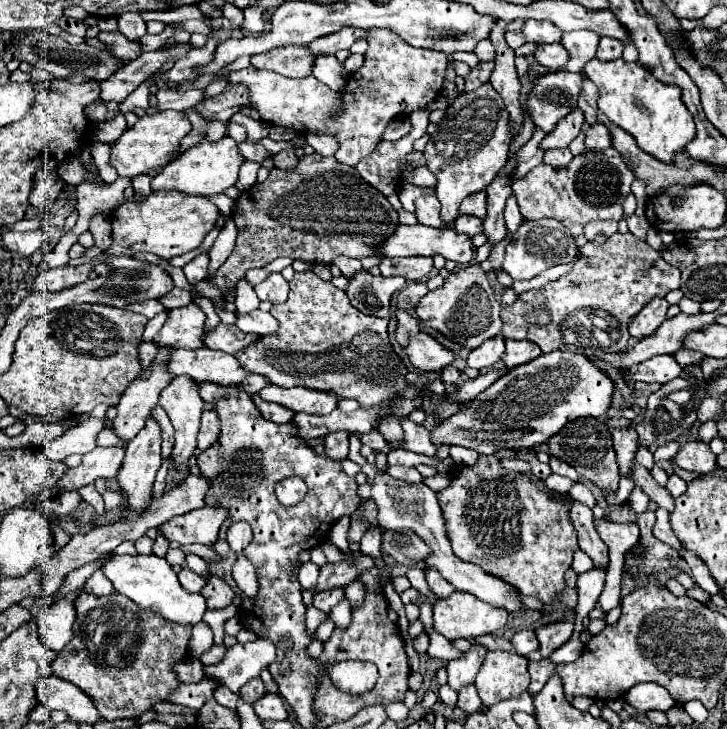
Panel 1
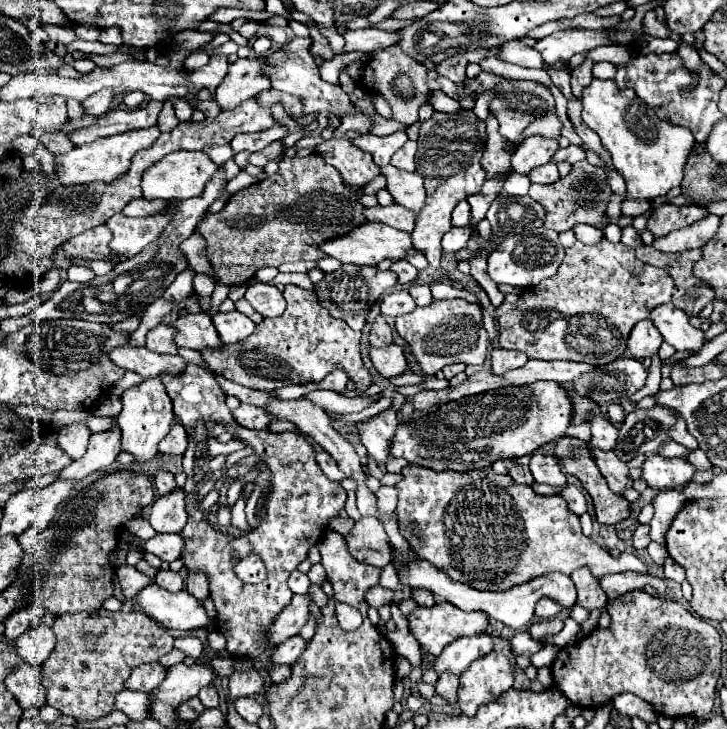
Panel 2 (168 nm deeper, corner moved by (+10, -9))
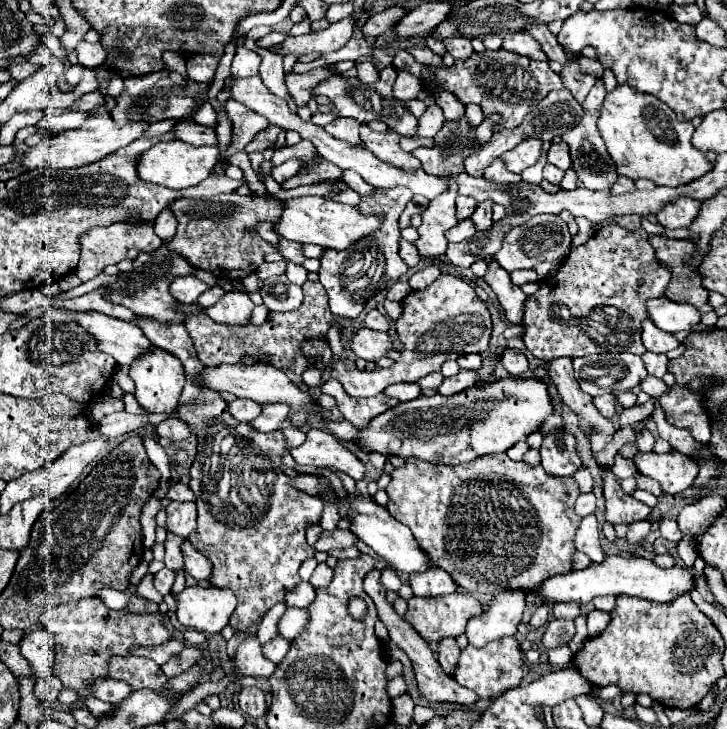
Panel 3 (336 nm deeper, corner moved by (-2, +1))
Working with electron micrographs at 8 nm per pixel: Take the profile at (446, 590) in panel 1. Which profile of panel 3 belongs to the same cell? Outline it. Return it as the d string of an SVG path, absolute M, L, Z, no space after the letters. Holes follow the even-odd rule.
M428 568L426 572L416 572L410 576L410 586L414 596L444 596L456 592L456 582L440 568Z

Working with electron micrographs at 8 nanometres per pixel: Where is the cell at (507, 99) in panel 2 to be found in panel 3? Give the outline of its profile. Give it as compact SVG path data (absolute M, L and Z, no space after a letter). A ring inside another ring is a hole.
M484 50L474 52L468 60L456 60L450 68L448 66L428 66L430 80L424 82L424 90L434 94L434 90L446 90L454 94L464 106L478 104L484 112L484 118L492 114L500 114L500 122L494 126L494 132L504 128L518 128L524 116L552 90L562 88L562 78L550 70L548 62L532 60L528 56L520 56L516 52L500 50Z

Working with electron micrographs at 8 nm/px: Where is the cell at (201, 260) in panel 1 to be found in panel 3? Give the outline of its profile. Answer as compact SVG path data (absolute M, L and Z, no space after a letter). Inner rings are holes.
M180 276L170 284L170 294L180 304L194 304L204 290L208 290L208 284L196 276Z

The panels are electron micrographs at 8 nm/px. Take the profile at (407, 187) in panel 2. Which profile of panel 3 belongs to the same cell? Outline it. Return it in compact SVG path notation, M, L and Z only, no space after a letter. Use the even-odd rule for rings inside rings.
M362 124L360 126L360 140L380 160L390 162L402 170L414 170L414 168L422 166L420 160L416 160L412 154L408 154L400 148L400 136L392 130L374 132L368 124Z

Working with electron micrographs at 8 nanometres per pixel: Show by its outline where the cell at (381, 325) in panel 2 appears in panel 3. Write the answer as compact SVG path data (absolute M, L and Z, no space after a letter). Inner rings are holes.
M370 310L370 312L366 312L364 322L366 322L366 326L368 326L368 328L372 328L372 330L388 332L388 328L390 328L388 318L386 318L382 312L378 312L378 310Z

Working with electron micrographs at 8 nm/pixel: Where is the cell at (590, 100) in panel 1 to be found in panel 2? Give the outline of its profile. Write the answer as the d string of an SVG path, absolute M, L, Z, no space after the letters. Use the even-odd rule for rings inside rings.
M546 66L546 72L550 74L552 82L560 88L560 92L566 96L566 98L576 98L572 94L572 88L570 88L570 72L568 70L552 70L550 66Z

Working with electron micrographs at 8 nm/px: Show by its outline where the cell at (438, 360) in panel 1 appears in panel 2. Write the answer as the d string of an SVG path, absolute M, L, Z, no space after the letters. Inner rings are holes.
M390 344L386 348L372 348L370 358L372 358L376 370L384 378L396 378L396 376L408 372L408 360L404 356L402 346L398 346L398 344Z

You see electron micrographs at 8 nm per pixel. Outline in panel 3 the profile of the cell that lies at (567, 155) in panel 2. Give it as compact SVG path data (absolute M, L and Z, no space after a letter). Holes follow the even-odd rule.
M558 142L558 144L552 144L550 150L548 150L548 162L558 166L560 170L568 170L572 166L572 160L570 160L570 148L568 144L564 142Z

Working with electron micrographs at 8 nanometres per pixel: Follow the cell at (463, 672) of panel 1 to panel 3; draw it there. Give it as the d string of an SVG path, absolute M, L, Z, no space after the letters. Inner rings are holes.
M504 590L496 594L484 612L468 620L466 636L472 646L486 646L492 640L514 636L516 626L522 620L526 606L526 594L522 590Z

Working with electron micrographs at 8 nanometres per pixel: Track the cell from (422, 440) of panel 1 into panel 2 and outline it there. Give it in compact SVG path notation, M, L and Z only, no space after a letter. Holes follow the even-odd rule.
M382 412L374 418L370 418L364 426L360 426L358 436L360 442L366 446L368 454L384 464L392 458L392 454L388 454L388 440L392 440L392 434L396 432L396 414L394 412Z

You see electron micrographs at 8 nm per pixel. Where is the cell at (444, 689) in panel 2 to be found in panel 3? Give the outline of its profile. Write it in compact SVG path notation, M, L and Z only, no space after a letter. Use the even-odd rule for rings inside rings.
M448 638L448 640L438 642L438 662L446 674L450 674L450 676L454 674L458 656L460 656L460 648L458 648L456 638Z

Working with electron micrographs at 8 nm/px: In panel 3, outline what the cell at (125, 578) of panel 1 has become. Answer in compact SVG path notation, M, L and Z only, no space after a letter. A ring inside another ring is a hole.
M184 588L178 600L178 622L184 628L192 628L198 632L222 632L228 624L234 608L236 596L228 588Z

